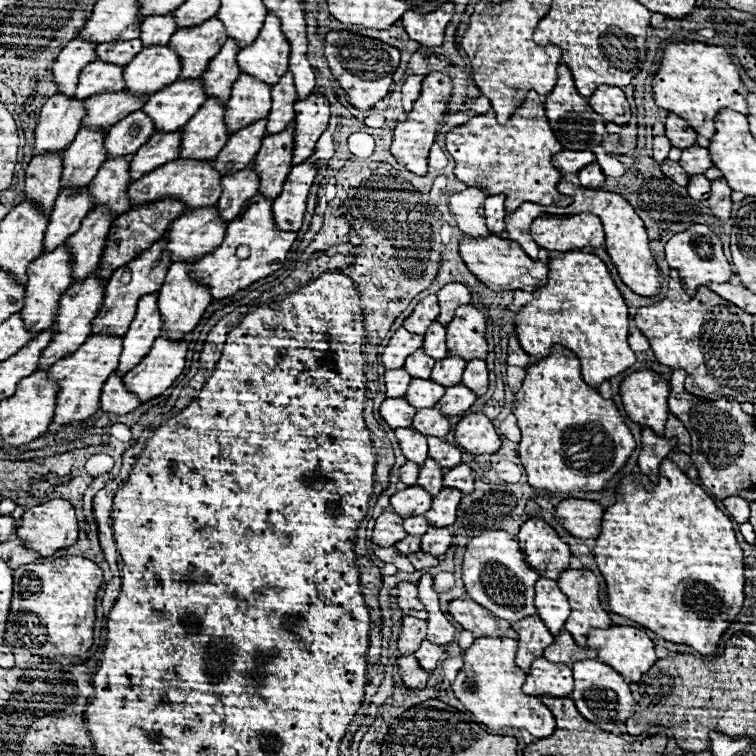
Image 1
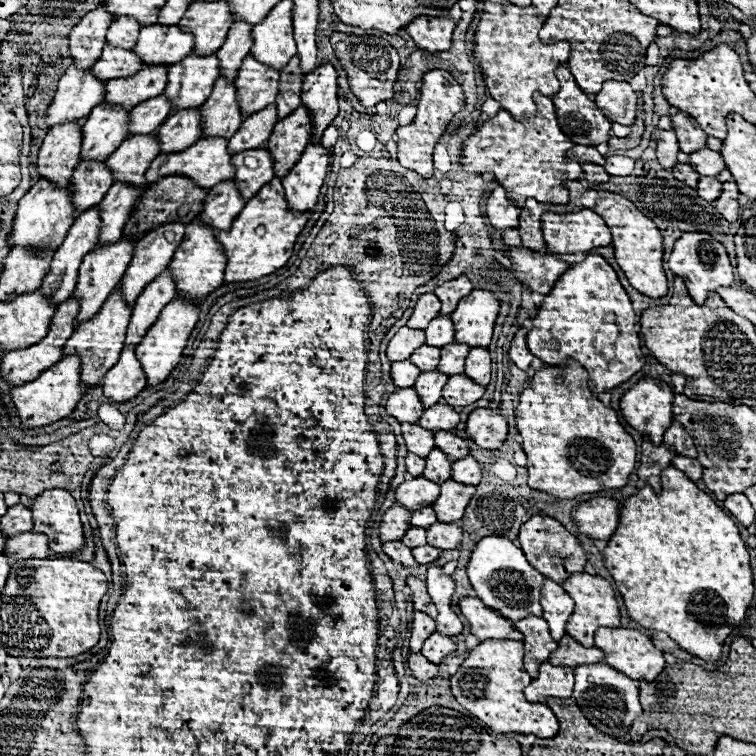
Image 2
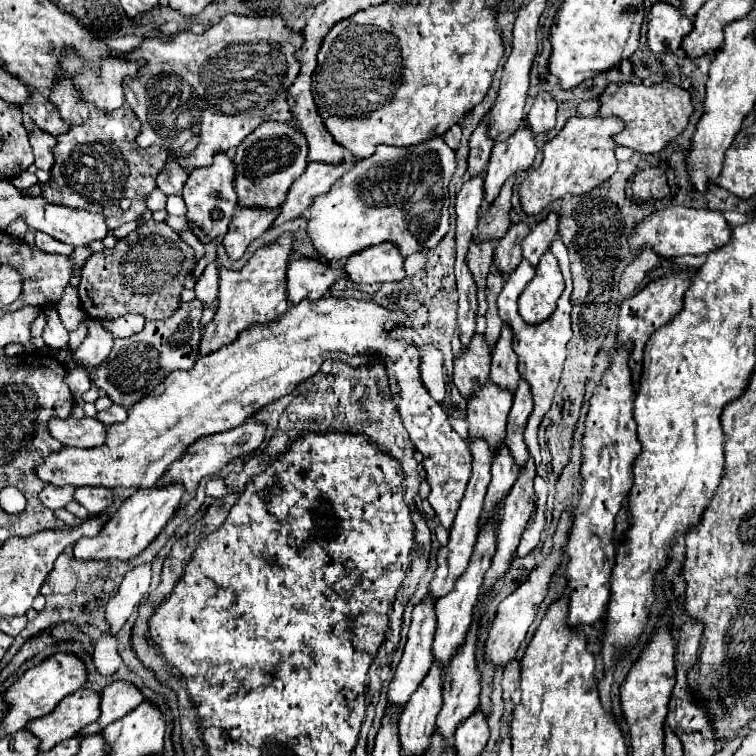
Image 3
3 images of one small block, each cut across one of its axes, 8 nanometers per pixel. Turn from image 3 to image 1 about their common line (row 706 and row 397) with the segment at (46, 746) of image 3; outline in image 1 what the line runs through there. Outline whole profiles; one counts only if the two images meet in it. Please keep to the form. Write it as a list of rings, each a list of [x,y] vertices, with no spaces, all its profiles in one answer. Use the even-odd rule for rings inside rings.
[[[96,334],[96,336],[90,336],[74,354],[70,354],[70,356],[66,356],[66,358],[62,358],[62,360],[58,360],[56,364],[52,364],[52,368],[48,370],[48,378],[52,380],[52,382],[56,382],[56,384],[60,384],[60,392],[56,394],[56,412],[54,412],[54,416],[52,416],[52,424],[48,426],[48,432],[44,434],[44,436],[48,436],[48,434],[58,434],[64,426],[68,426],[68,424],[74,424],[74,422],[84,422],[84,420],[88,420],[88,418],[92,418],[94,416],[94,412],[100,408],[100,392],[102,392],[102,386],[104,386],[104,380],[108,380],[108,376],[116,370],[116,366],[118,366],[118,358],[120,358],[120,352],[122,352],[122,338],[116,338],[116,336],[106,336],[106,334]]]

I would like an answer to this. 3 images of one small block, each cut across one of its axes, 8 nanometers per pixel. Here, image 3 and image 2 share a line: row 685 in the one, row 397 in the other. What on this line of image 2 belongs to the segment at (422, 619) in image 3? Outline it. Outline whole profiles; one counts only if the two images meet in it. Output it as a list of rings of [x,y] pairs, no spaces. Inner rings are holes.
[[[400,388],[398,392],[394,392],[388,402],[386,402],[386,410],[390,416],[394,416],[398,422],[418,422],[424,406],[420,396],[416,394],[416,388]]]

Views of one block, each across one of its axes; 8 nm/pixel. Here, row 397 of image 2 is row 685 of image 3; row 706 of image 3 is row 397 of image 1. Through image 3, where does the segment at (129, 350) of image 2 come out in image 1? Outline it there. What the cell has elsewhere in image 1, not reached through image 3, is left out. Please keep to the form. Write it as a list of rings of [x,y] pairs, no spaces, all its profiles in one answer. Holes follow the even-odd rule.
[[[112,374],[102,388],[102,410],[112,414],[128,414],[138,406],[138,398],[124,388],[122,376]]]

